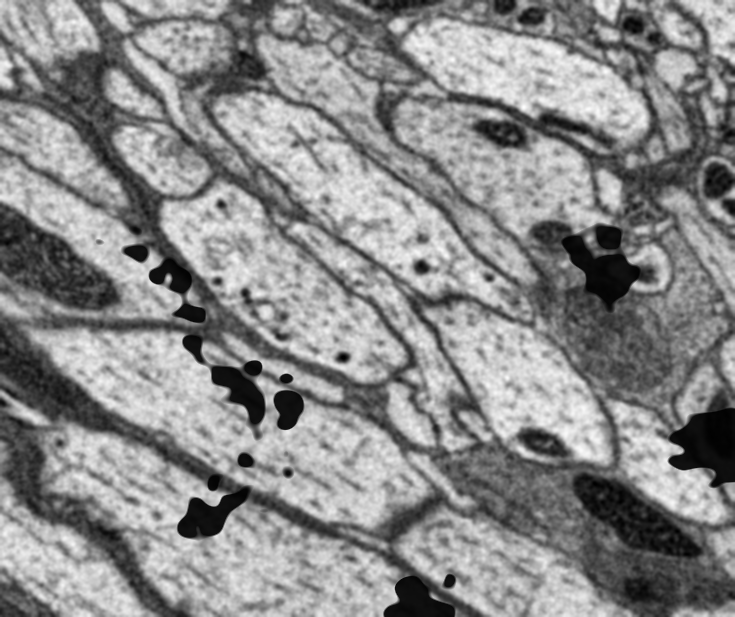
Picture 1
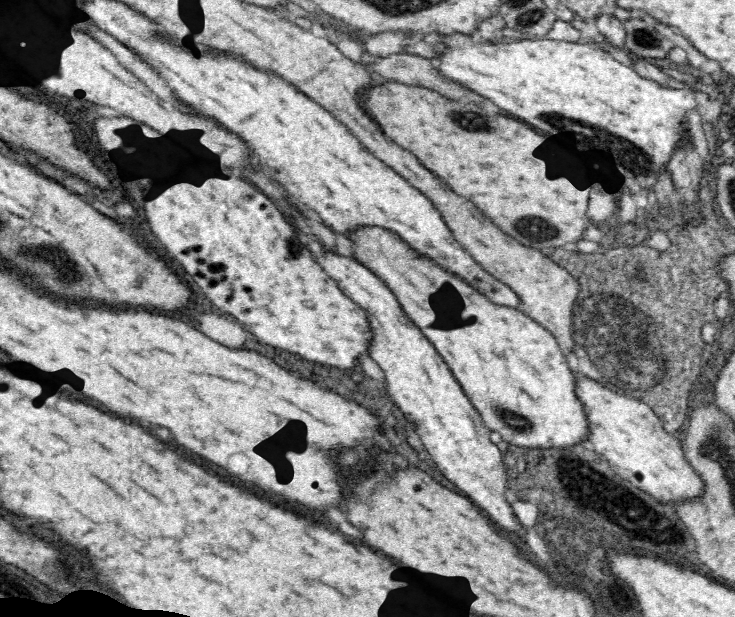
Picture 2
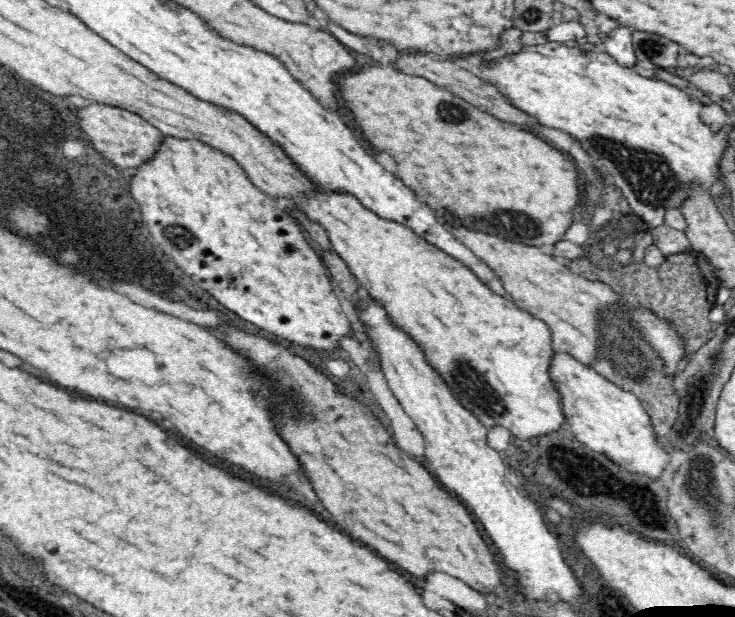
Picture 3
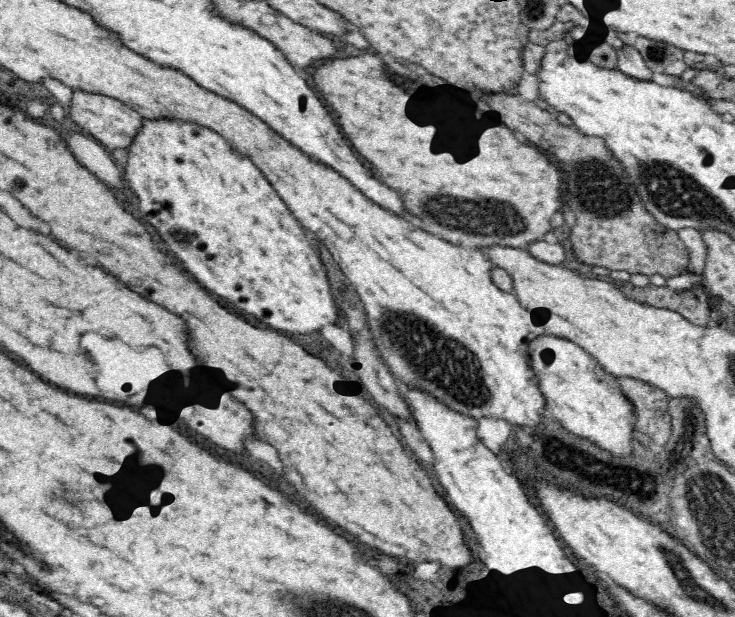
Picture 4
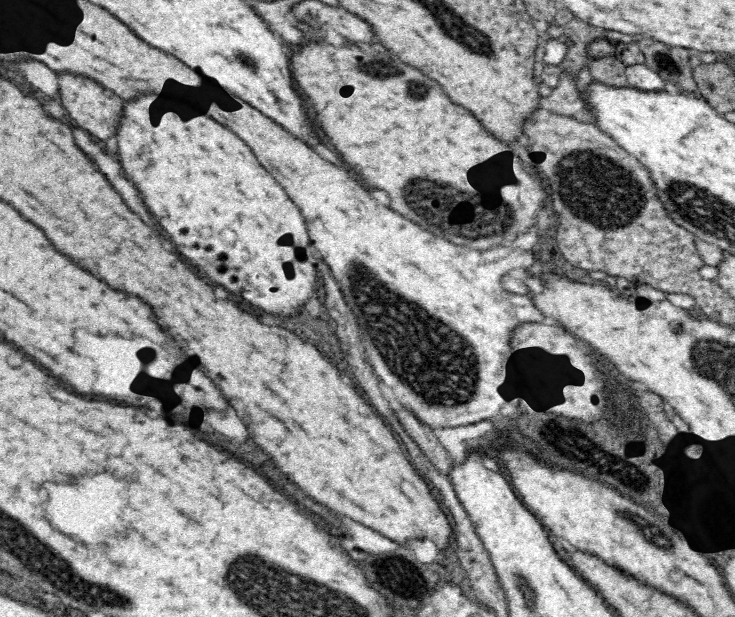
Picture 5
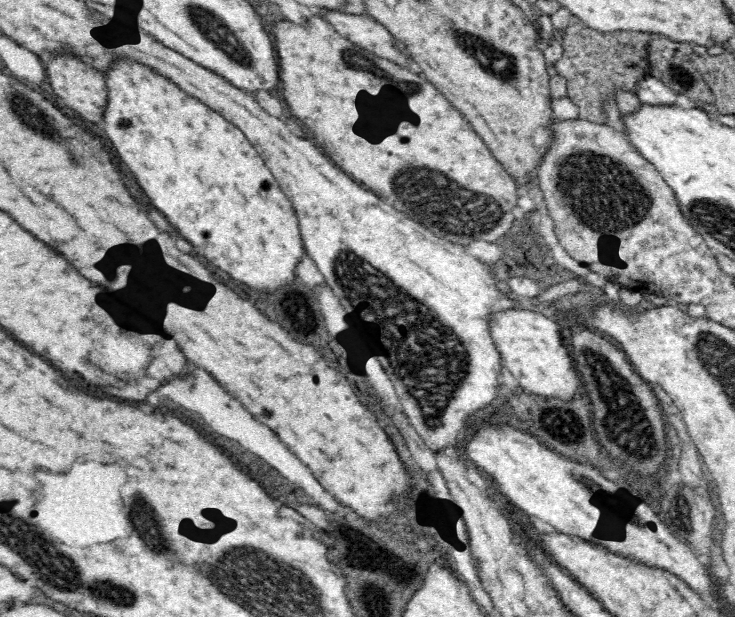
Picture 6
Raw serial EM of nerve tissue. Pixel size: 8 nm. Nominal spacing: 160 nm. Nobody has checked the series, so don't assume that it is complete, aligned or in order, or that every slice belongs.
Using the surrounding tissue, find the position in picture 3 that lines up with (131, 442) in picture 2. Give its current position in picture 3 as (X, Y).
(131, 442)

